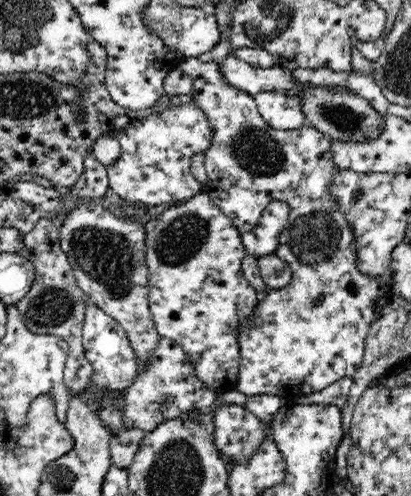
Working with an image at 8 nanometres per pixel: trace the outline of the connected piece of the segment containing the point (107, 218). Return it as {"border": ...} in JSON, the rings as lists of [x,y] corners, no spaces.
{"border":[[[103,200],[87,203],[83,201],[66,215],[59,233],[63,253],[72,267],[77,286],[88,296],[89,302],[97,305],[124,327],[137,360],[139,363],[141,361],[145,363],[159,346],[161,338],[155,329],[148,299],[148,270],[145,259],[147,244],[144,225],[135,219],[117,217],[115,213],[111,213],[111,209],[108,209]]]}

